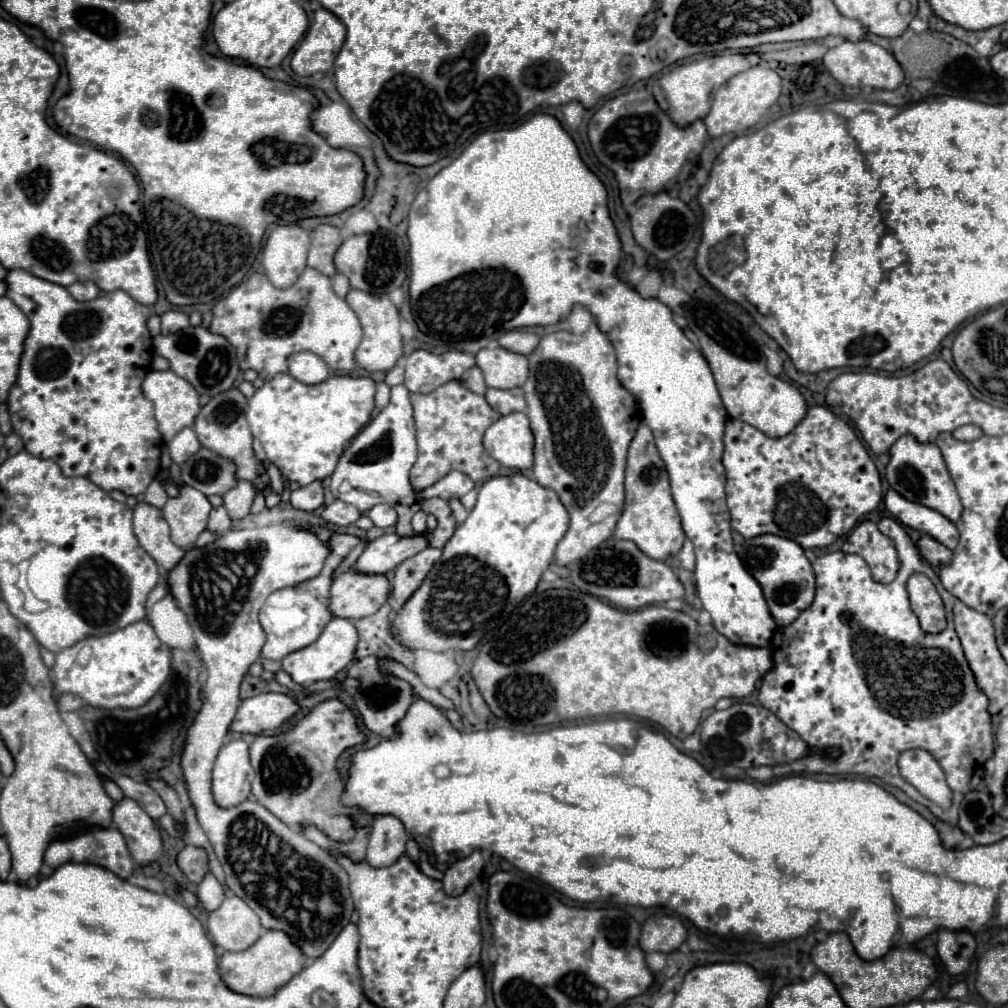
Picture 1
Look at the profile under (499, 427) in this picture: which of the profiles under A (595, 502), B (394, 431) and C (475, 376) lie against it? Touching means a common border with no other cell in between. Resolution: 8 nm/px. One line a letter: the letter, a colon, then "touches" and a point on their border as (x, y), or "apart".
A: touches (532, 436)
B: apart
C: apart

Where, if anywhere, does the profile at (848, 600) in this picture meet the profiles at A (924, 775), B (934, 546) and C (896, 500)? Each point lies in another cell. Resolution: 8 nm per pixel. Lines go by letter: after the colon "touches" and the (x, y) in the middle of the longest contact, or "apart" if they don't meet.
A: touches (916, 788)
B: touches (924, 558)
C: touches (896, 520)

